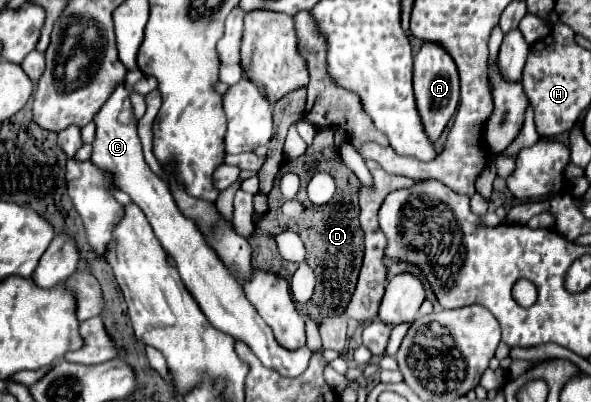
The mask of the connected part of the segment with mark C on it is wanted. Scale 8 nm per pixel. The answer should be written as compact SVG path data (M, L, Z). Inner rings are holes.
M118 83L114 87L114 91L106 99L106 103L94 115L94 123L96 123L96 139L92 143L92 147L94 147L92 157L90 157L92 163L104 171L114 173L118 189L128 193L132 197L132 201L144 211L144 215L148 217L164 251L174 259L182 283L192 293L192 297L196 299L196 303L200 305L200 309L208 317L208 321L222 333L248 345L252 349L252 353L262 361L264 367L274 369L284 377L298 377L308 367L312 351L308 347L290 351L290 349L284 349L274 339L272 329L264 323L264 319L256 313L254 305L246 299L242 285L224 267L222 259L208 245L208 241L202 235L202 231L198 229L198 225L192 219L182 215L182 211L178 209L166 183L150 171L150 167L146 165L144 155L142 155L142 143L136 133L136 119L134 119L132 105L130 105L130 93L124 87L124 83Z

